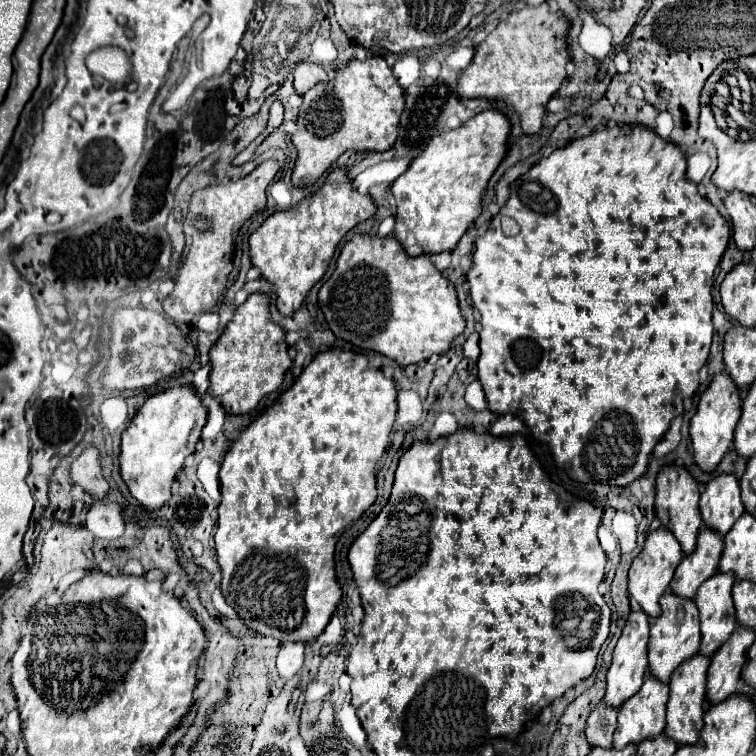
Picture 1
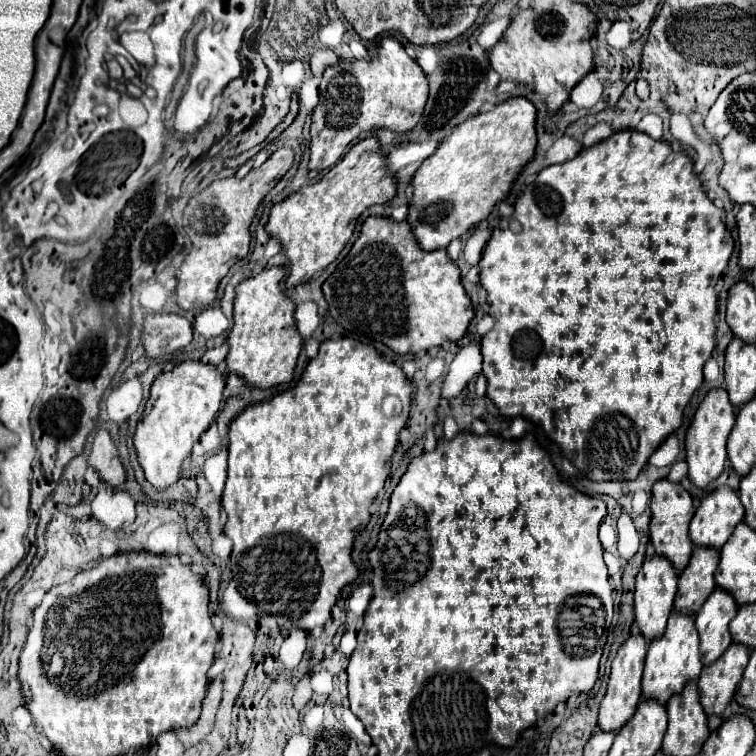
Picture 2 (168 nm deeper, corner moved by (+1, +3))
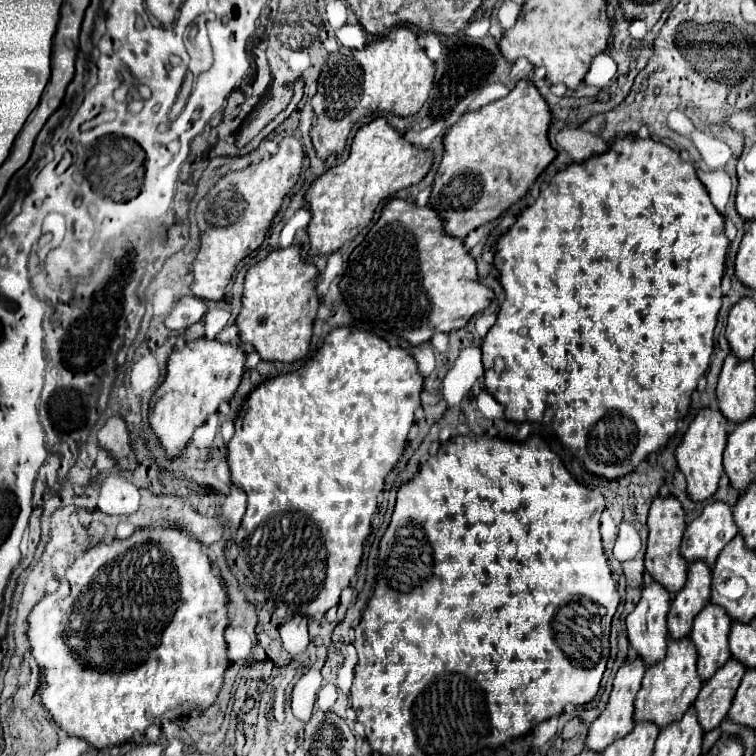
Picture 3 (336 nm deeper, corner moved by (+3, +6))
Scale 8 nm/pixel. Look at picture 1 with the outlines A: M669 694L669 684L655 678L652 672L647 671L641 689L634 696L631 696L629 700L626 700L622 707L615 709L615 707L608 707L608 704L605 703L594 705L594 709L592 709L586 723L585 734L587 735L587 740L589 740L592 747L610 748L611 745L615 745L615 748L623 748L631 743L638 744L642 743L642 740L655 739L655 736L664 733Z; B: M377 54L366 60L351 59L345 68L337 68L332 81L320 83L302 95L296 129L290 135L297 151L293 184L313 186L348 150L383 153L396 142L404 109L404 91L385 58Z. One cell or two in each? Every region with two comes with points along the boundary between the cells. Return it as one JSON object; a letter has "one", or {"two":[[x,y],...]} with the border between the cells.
{"A":{"two":[[618,709],[617,723],[612,736],[613,744]]},"B":"one"}

